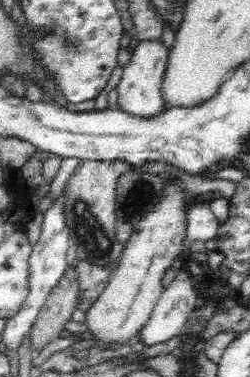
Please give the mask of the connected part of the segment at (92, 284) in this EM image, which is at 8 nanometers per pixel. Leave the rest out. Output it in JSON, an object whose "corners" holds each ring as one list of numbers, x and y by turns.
{"corners":[[76,261,75,264,78,273,80,299,82,299,78,302,77,307,77,315,79,316,89,309,89,305,97,299,97,295,101,295,111,270,83,261]]}

